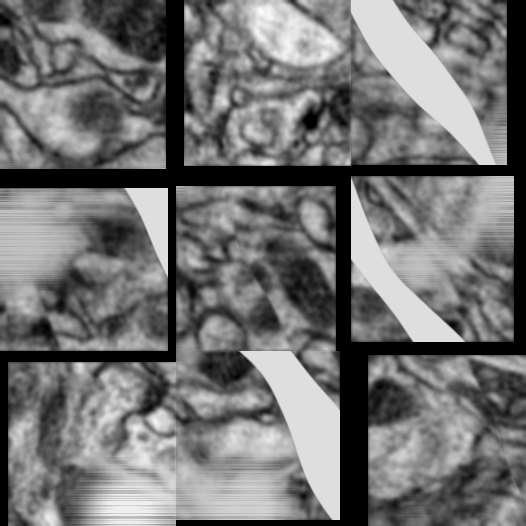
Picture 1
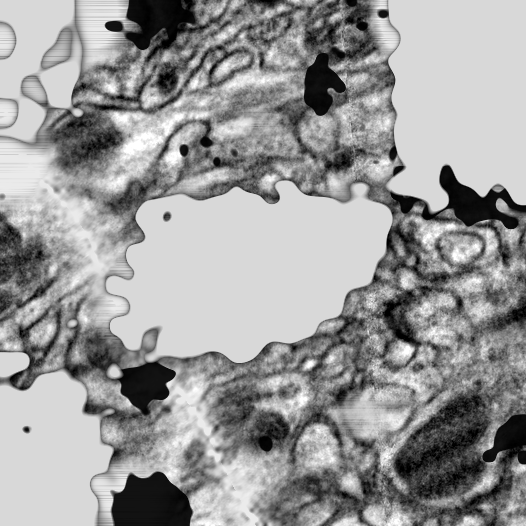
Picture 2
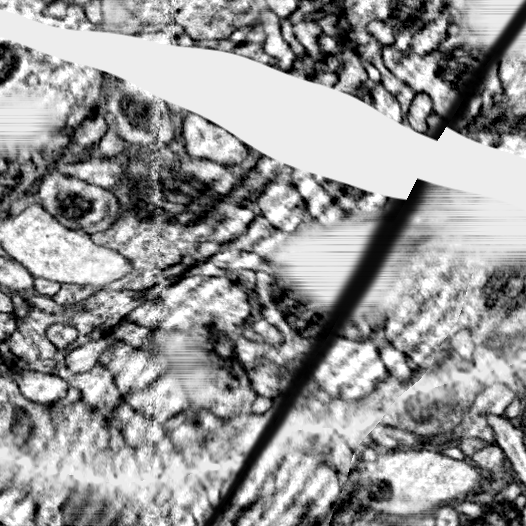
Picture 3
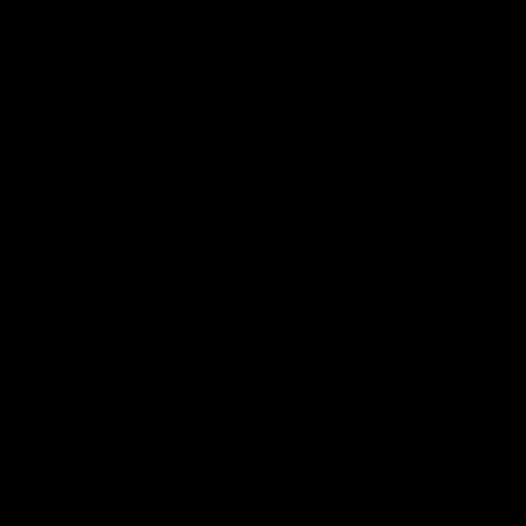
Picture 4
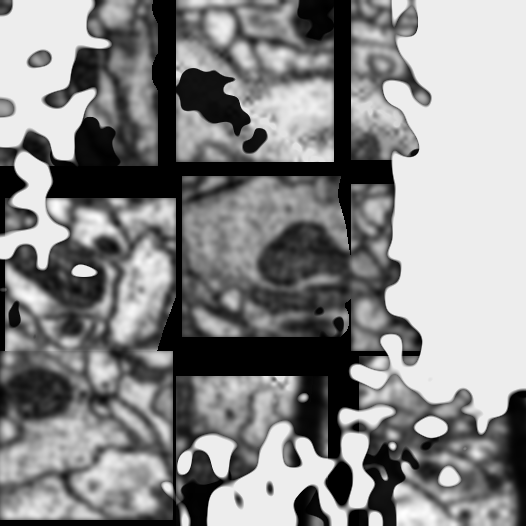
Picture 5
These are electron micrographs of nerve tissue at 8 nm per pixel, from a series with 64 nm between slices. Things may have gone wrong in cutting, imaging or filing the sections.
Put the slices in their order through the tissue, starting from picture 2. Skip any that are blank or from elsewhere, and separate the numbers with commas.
2, 1, 5, 3

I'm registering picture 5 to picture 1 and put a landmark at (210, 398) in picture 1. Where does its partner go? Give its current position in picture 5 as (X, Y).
(290, 56)

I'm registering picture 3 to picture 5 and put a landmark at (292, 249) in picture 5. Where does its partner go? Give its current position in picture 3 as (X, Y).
(512, 279)

